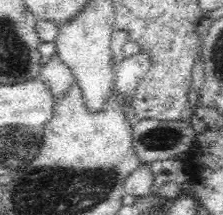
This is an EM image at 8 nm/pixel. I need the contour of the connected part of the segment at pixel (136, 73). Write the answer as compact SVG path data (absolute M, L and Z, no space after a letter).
M141 49L139 53L126 57L115 65L115 83L121 96L127 100L125 110L127 110L127 116L129 116L129 122L131 125L137 123L139 119L135 117L133 110L130 109L130 99L134 94L135 86L138 81L149 71L151 67L151 52L149 50Z

